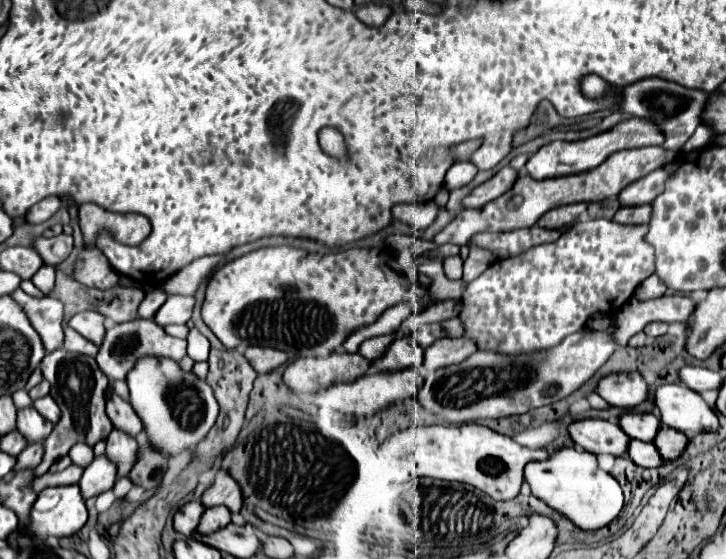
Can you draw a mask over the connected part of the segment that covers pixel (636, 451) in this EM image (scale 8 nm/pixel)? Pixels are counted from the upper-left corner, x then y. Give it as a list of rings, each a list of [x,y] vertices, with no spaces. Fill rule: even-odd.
[[[641,440],[629,442],[627,456],[641,468],[659,468],[663,464],[663,458],[657,454],[657,448],[653,444],[645,444]]]

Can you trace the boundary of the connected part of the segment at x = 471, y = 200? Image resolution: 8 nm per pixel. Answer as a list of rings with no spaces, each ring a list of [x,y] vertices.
[[[505,166],[503,170],[499,170],[491,180],[487,180],[485,184],[477,186],[465,200],[465,208],[481,208],[483,204],[499,198],[501,194],[505,194],[517,180],[517,172],[511,166]]]

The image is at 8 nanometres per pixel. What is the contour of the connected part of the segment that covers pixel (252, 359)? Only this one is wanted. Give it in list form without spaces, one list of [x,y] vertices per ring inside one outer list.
[[[249,346],[245,352],[245,358],[253,366],[257,374],[267,374],[277,370],[281,364],[287,362],[287,354],[275,348],[261,348],[261,346]]]

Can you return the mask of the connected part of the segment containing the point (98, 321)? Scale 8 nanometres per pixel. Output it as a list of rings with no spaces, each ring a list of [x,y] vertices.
[[[85,310],[85,312],[79,312],[77,316],[73,316],[69,320],[69,326],[73,330],[77,330],[83,338],[87,338],[89,342],[93,342],[95,346],[99,346],[103,342],[103,336],[105,336],[105,326],[103,326],[105,318],[99,314],[99,312],[93,312],[93,310]]]

